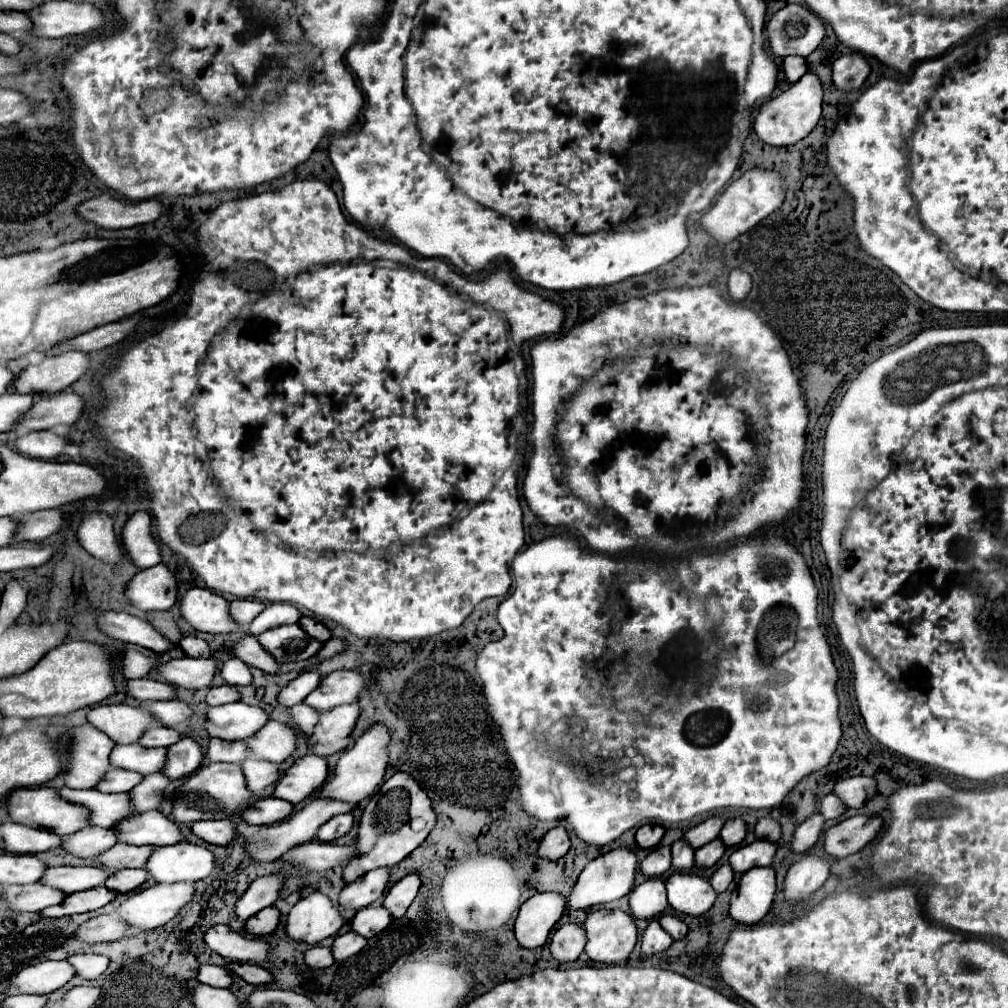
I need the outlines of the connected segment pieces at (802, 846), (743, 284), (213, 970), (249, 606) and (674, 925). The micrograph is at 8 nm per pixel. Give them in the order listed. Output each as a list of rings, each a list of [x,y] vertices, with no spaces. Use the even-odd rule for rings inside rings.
[[[819,813],[809,817],[805,823],[801,823],[793,837],[793,853],[805,853],[807,849],[811,849],[819,839],[823,823],[825,823],[825,819]]]
[[[733,269],[729,275],[729,295],[733,301],[745,301],[745,297],[749,295],[751,289],[751,277],[741,271],[741,269]]]
[[[205,963],[205,965],[201,965],[197,969],[197,981],[205,983],[205,985],[211,985],[211,987],[229,989],[231,983],[233,983],[233,977],[225,967],[217,967],[217,965],[207,965]]]
[[[235,599],[235,601],[229,603],[229,613],[231,613],[231,617],[233,617],[239,625],[243,625],[243,627],[247,627],[263,609],[265,609],[263,603],[259,603],[259,601],[249,601],[249,599]]]
[[[661,915],[659,917],[659,923],[661,923],[661,927],[677,941],[677,939],[683,939],[685,935],[687,935],[687,925],[681,921],[681,919],[677,919],[677,917],[673,917],[673,915]]]

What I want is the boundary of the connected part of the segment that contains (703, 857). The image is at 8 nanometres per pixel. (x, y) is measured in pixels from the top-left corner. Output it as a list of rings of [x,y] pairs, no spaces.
[[[715,839],[715,841],[703,845],[703,847],[699,847],[699,849],[695,851],[695,865],[697,865],[697,867],[703,867],[703,869],[713,867],[713,865],[723,857],[723,853],[725,853],[723,841],[721,841],[721,839]]]

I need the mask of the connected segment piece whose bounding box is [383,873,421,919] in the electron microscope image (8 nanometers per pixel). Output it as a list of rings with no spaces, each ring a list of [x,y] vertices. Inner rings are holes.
[[[413,873],[413,875],[403,877],[401,881],[397,881],[389,889],[389,893],[383,899],[383,907],[391,913],[393,919],[401,919],[405,915],[405,911],[411,905],[411,901],[415,899],[419,887],[421,887],[421,879],[419,879],[419,875]]]

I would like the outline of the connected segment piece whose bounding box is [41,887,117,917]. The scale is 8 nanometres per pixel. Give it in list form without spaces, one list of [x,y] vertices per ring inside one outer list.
[[[95,887],[87,891],[77,891],[73,895],[67,895],[61,905],[53,905],[49,909],[43,909],[43,917],[65,917],[65,915],[77,915],[77,913],[87,913],[101,909],[109,901],[115,899],[115,891],[109,891],[107,887]]]

